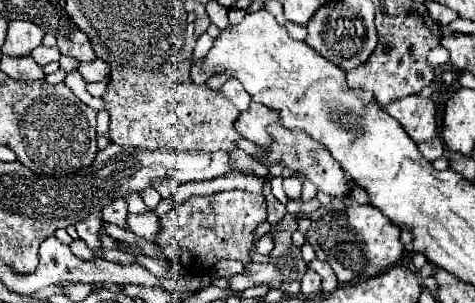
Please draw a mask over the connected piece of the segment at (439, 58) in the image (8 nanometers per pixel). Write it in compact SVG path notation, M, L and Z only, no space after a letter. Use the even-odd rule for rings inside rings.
M435 48L435 50L431 50L431 54L427 56L429 60L427 62L431 62L431 66L447 66L449 64L449 52L445 50L445 48Z

